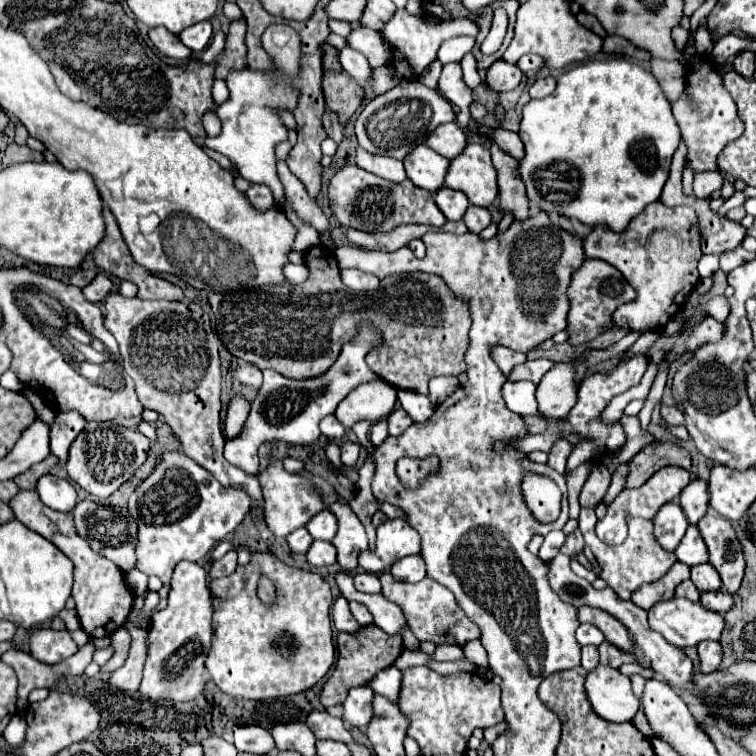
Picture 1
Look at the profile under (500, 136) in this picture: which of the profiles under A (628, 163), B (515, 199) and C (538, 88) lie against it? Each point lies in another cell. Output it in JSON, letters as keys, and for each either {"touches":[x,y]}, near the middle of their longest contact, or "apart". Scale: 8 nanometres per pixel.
{"A":{"touches":[523,146]},"B":{"touches":[505,151]},"C":"apart"}

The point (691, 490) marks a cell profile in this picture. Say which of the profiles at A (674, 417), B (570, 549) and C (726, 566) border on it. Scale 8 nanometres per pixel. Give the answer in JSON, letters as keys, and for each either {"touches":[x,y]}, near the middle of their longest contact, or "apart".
{"A":"apart","B":"apart","C":{"touches":[703,517]}}

